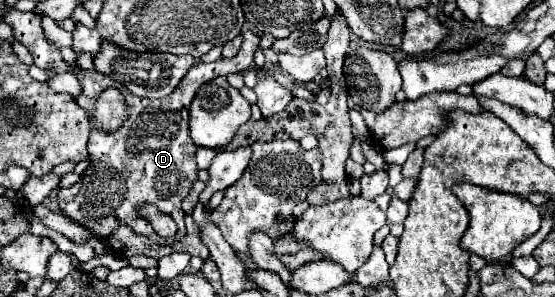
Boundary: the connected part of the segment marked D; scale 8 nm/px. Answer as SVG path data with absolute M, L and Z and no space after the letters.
M248 30L248 32L242 34L242 38L244 38L242 40L242 48L240 48L240 52L232 60L220 58L220 60L210 62L210 64L194 64L194 68L190 68L190 72L184 76L184 80L176 88L176 92L172 92L172 96L168 96L168 98L162 98L162 100L140 98L140 96L134 96L132 92L128 92L124 86L120 86L116 82L110 82L118 90L122 90L122 94L124 94L124 100L126 100L126 106L128 106L128 120L116 130L116 134L105 134L99 130L92 129L87 145L88 156L92 158L92 164L82 174L82 182L78 182L78 184L74 184L70 188L58 190L60 210L66 216L82 222L86 228L90 228L92 232L96 232L100 236L110 236L116 230L118 224L130 224L132 222L130 226L138 234L144 234L144 236L160 242L160 236L152 230L152 226L148 224L148 220L142 218L136 212L136 206L154 204L162 214L168 214L168 216L174 218L174 222L178 224L178 232L176 232L174 240L180 240L186 234L184 212L182 212L182 206L180 204L188 196L192 184L198 180L198 166L196 166L196 160L194 160L196 144L188 136L190 134L188 132L188 108L190 108L190 102L192 102L196 90L206 80L212 80L216 76L228 76L228 74L236 74L236 72L246 72L252 66L254 52L258 50L258 44L260 44L260 36Z

